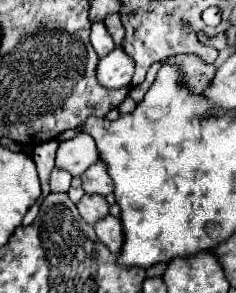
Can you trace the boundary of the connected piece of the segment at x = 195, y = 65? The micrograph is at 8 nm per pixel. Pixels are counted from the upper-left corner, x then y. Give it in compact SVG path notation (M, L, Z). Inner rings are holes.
M178 55L170 57L168 63L180 63L182 65L182 81L192 89L192 93L202 93L210 87L216 67L202 61L198 55Z

